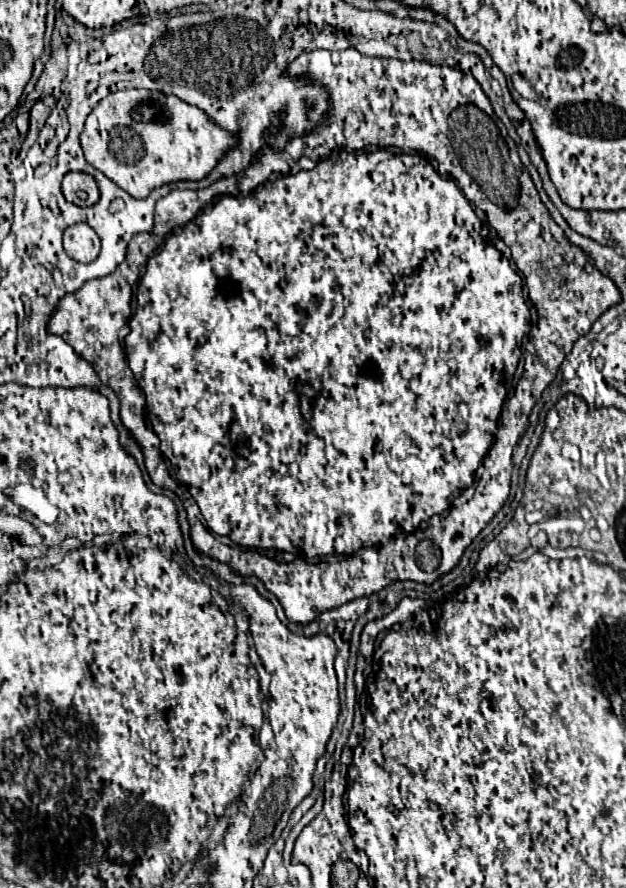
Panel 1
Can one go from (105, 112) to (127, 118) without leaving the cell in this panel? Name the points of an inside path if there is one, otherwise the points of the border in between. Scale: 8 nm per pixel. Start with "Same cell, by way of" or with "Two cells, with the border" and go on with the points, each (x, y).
Same cell, by way of (116, 119)

